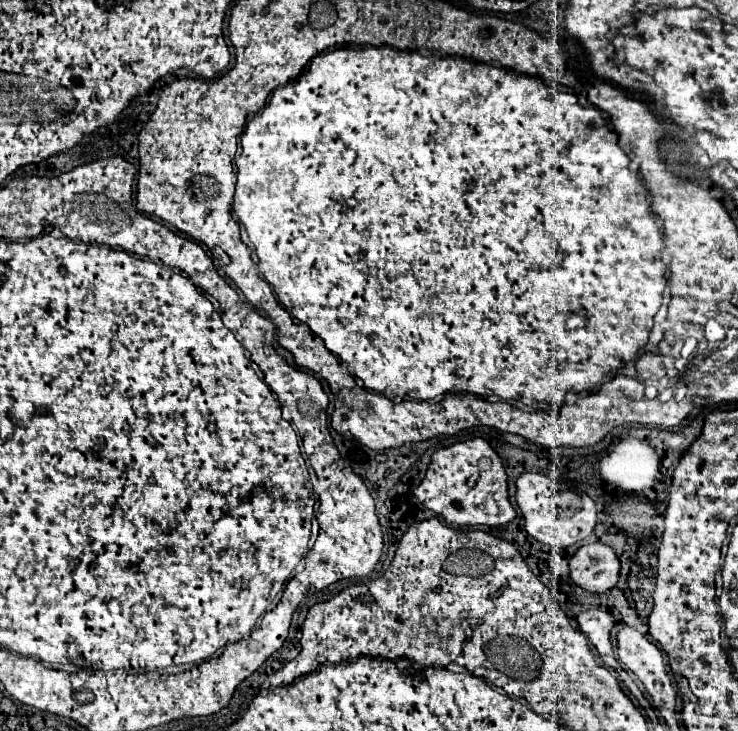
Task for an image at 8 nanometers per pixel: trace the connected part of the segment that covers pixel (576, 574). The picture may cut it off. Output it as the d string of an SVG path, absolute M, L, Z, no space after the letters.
M593 542L581 546L569 560L571 580L591 592L607 592L619 580L621 562L607 544Z

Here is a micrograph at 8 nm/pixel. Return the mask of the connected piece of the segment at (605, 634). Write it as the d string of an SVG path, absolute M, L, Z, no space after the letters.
M585 610L577 616L577 624L579 630L587 636L587 640L597 648L603 662L619 670L621 664L615 660L611 646L611 628L615 626L615 618L603 610Z

